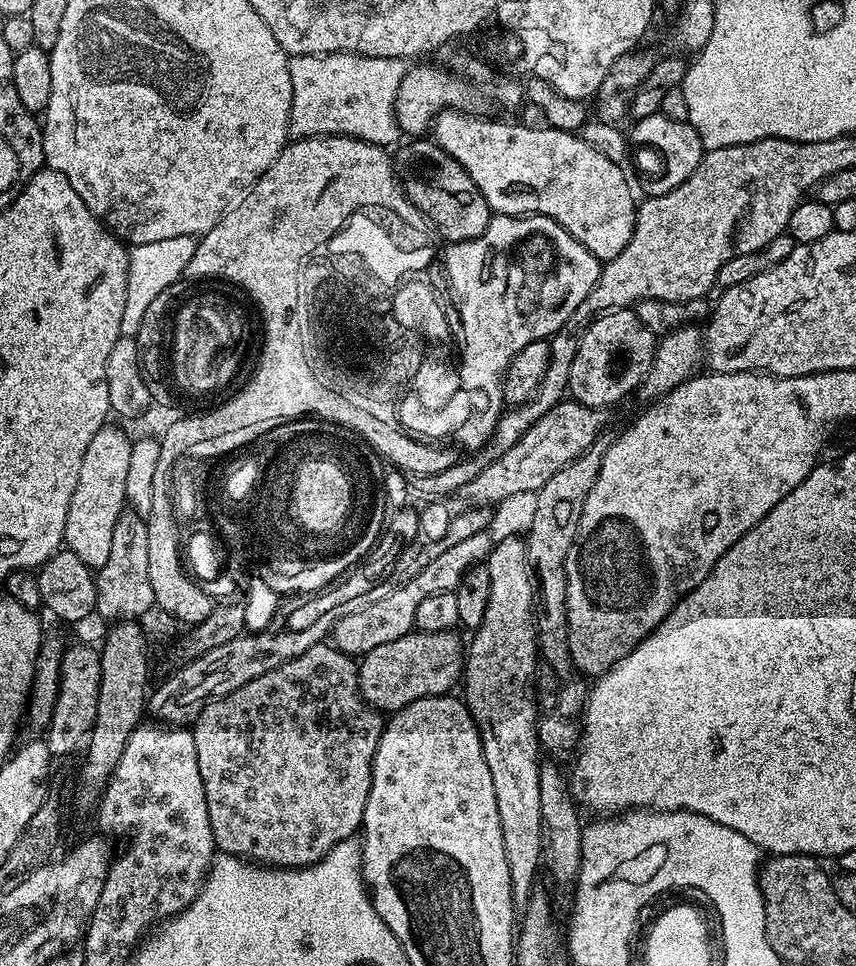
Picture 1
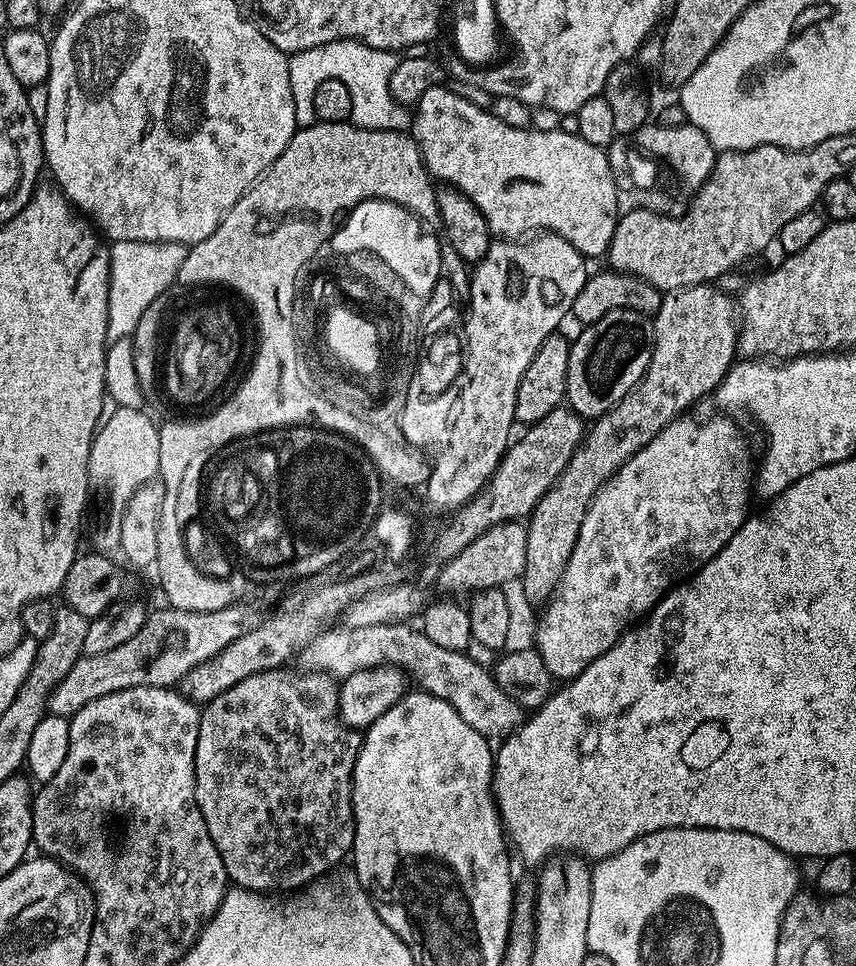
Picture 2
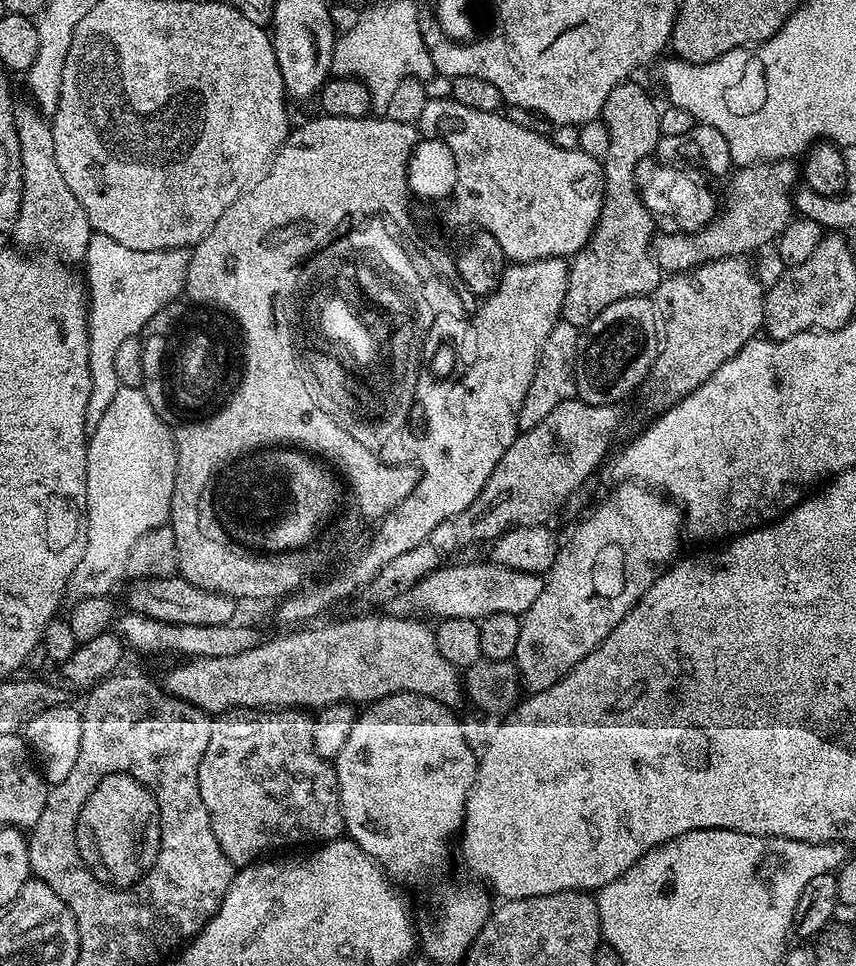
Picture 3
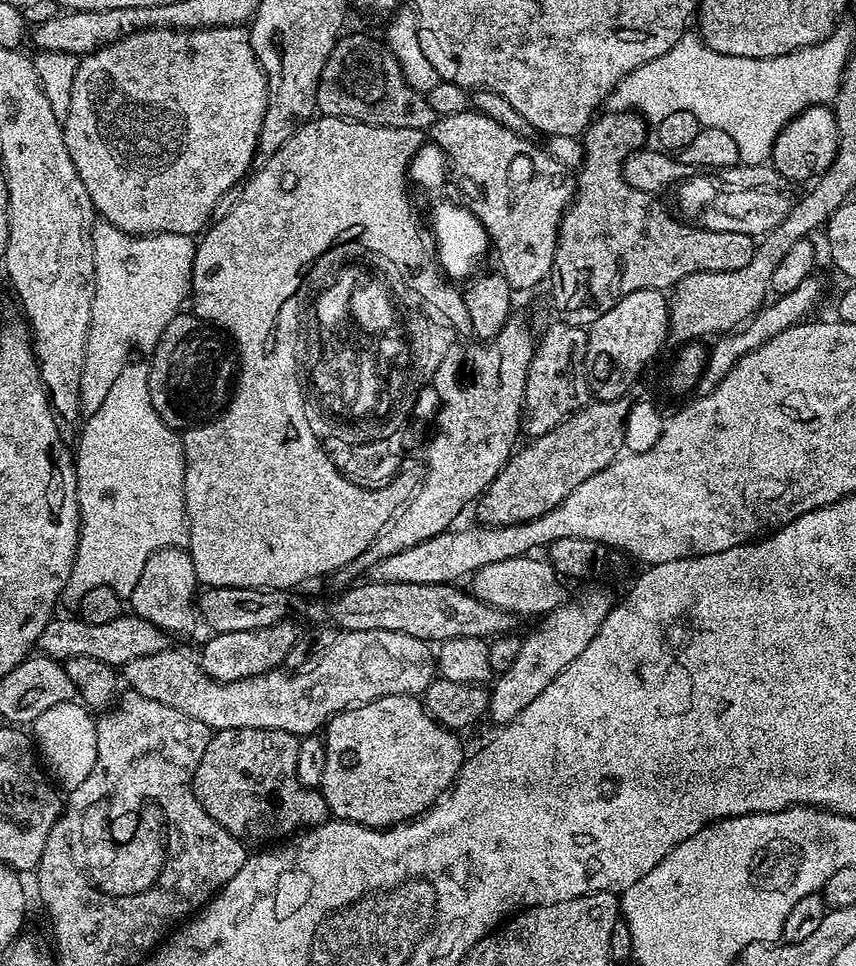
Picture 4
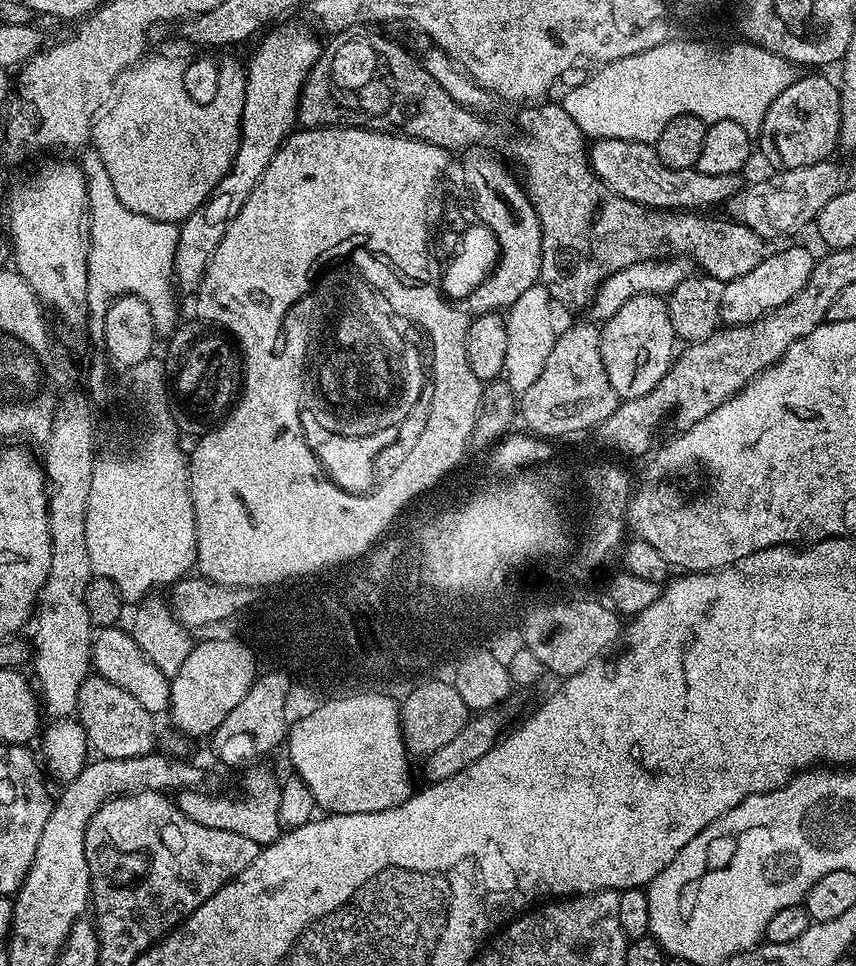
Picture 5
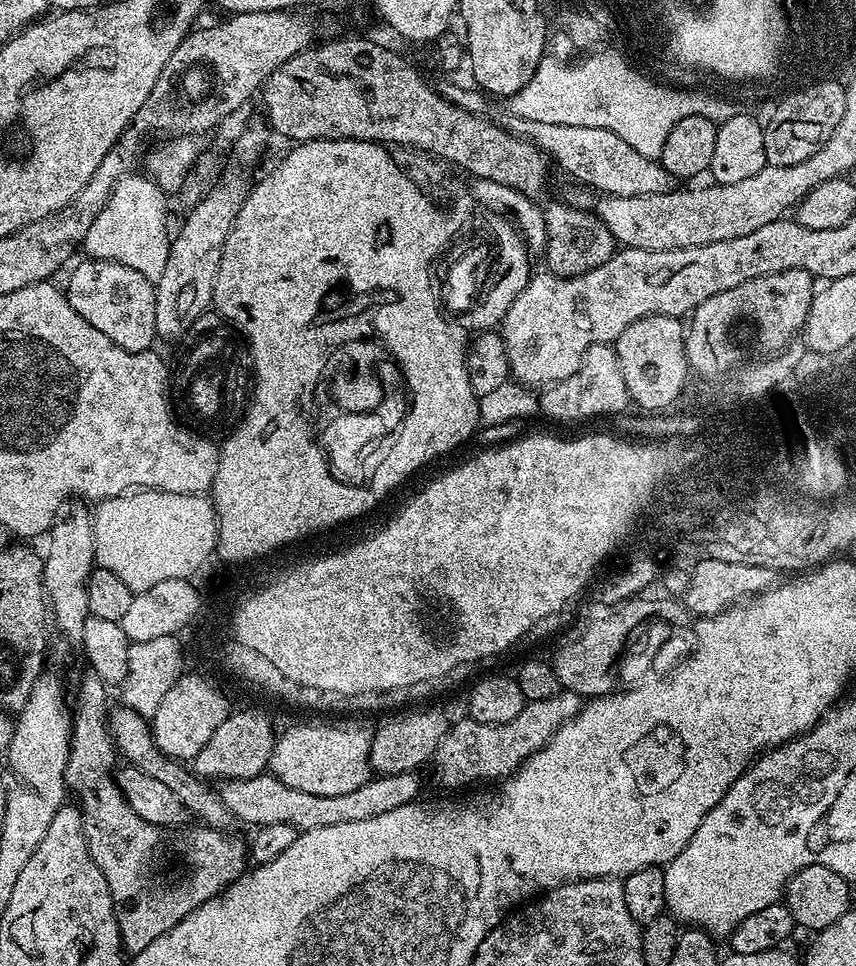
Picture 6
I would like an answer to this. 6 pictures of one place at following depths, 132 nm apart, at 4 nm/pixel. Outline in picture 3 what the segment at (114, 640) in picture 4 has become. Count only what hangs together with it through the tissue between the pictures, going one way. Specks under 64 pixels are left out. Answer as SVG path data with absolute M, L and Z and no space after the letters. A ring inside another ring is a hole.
M123 613L123 617L117 619L116 634L121 641L132 651L142 654L180 654L182 658L196 659L205 656L206 658L230 658L234 654L242 654L262 642L262 635L256 628L248 624L233 622L222 626L182 626L181 624L162 623L157 620L146 618L136 613Z

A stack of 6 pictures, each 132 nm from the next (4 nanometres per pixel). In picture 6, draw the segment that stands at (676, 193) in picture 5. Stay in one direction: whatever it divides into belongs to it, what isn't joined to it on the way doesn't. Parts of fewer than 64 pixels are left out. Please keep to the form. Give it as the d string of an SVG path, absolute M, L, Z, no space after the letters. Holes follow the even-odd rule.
M511 114L505 115L505 117L505 120L502 120L502 127L507 132L523 140L529 140L531 144L538 146L538 150L542 150L555 167L557 164L566 175L573 176L578 183L585 184L588 188L593 188L596 194L606 196L662 194L671 192L677 187L677 177L670 175L660 165L659 159L651 160L638 154L638 150L634 150L634 146L630 146L630 142L622 142L622 138L618 138L618 134L614 134L610 130L598 130L598 126L562 126L558 122L534 122L534 118L522 118Z

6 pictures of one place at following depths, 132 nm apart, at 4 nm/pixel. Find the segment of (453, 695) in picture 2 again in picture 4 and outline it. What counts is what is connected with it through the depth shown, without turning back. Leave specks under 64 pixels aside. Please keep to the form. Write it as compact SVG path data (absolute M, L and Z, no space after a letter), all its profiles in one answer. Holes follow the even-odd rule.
M354 630L337 635L326 654L299 670L273 670L225 684L221 680L211 680L193 657L191 660L186 653L172 650L135 658L123 666L122 673L128 679L127 687L142 694L142 698L154 698L154 702L162 702L162 706L182 710L182 714L190 714L190 718L206 722L210 729L273 728L286 730L299 738L319 733L338 713L366 706L366 702L374 702L378 698L423 697L425 690L437 679L438 669L429 641L402 634L398 630Z

